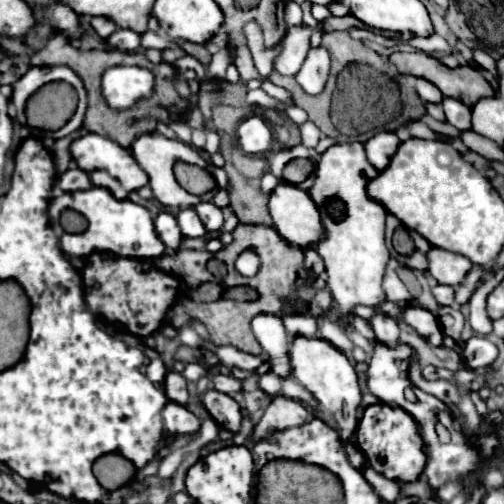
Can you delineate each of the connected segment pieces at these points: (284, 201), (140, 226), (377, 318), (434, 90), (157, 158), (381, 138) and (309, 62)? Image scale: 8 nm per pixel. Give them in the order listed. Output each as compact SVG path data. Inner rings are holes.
M280 181L270 193L268 209L276 231L286 241L304 249L322 237L320 209L304 189Z
M90 187L86 191L76 191L76 193L62 193L60 197L52 199L50 209L56 207L56 215L50 215L50 223L58 225L58 215L64 209L74 209L82 213L88 219L88 229L84 233L70 234L62 233L58 237L60 247L64 243L64 253L74 255L74 257L86 257L88 253L96 251L108 251L120 257L132 257L132 259L152 259L152 257L162 257L166 253L166 245L160 241L154 229L154 221L148 213L146 207L132 203L130 199L116 199L108 189L104 187Z
M374 309L374 315L370 317L370 325L376 333L376 339L382 341L382 343L388 343L388 345L396 345L400 339L398 339L398 323L394 317L382 313L380 309Z
M416 79L416 83L414 83L414 89L416 89L416 93L418 93L418 97L422 99L422 101L426 101L426 103L440 103L442 101L442 93L440 93L440 89L436 87L436 85L432 85L430 81L426 81L426 79Z
M152 131L152 133L144 133L144 135L136 137L134 143L132 143L132 147L130 147L130 151L132 151L134 159L138 161L138 165L146 171L146 175L148 175L148 179L150 179L148 185L150 185L150 189L154 191L154 197L156 197L162 205L186 209L186 207L194 207L194 205L200 203L200 201L206 201L206 199L210 201L210 199L212 199L212 195L208 195L208 197L190 195L190 193L188 193L186 189L182 189L182 187L178 185L178 181L174 179L172 165L174 165L178 159L192 165L198 165L198 167L208 167L206 161L198 155L198 151L196 151L194 147L190 147L190 145L186 145L186 143L182 143L182 141L176 141L176 139L168 139L168 137L160 135L160 133L156 133L156 131Z
M382 131L378 135L374 135L372 139L368 139L364 143L366 147L366 155L368 155L368 161L378 169L378 171L384 171L390 163L390 159L394 157L394 153L398 151L400 147L400 139L394 131Z
M310 47L308 57L296 75L296 81L302 85L306 93L320 93L324 89L324 83L328 79L330 71L330 55L324 47Z

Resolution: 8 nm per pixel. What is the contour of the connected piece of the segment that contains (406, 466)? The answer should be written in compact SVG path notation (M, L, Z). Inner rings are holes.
M384 403L366 407L356 427L356 441L360 451L366 457L366 463L388 479L394 479L400 483L416 481L424 469L424 461L426 461L424 441L418 433L416 421L412 421L412 415L404 413L404 409L388 407Z

